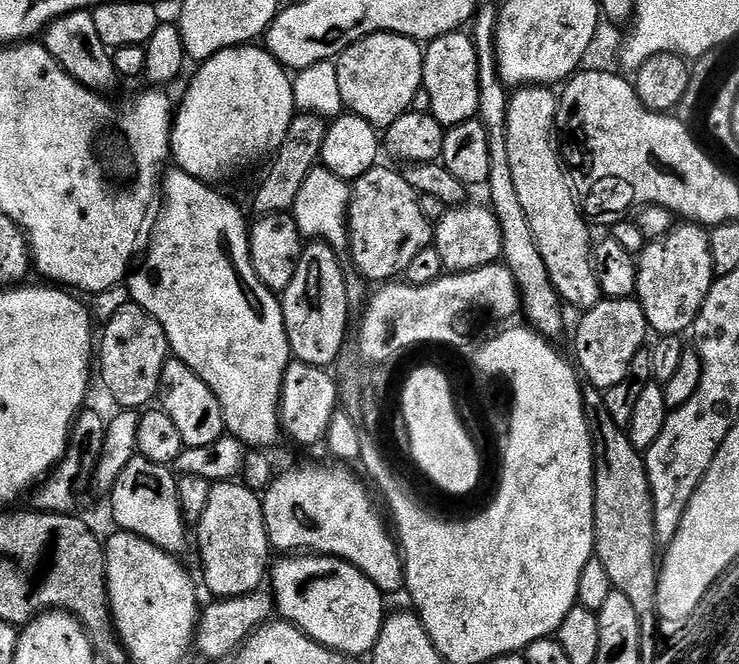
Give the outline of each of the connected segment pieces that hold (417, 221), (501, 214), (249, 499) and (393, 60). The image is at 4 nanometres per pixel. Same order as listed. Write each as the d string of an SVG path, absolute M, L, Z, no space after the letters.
M383 166L372 168L355 181L347 228L355 271L368 282L392 282L403 277L414 258L434 240L434 228L422 212L420 196L403 174Z
M481 7L474 17L476 29L470 35L476 45L478 54L478 82L480 83L480 111L478 119L483 124L490 138L490 178L487 191L492 191L490 206L500 219L504 238L503 263L512 271L516 285L520 287L522 312L528 315L527 323L541 336L557 338L564 332L565 305L562 303L556 288L550 282L550 274L546 270L546 262L542 262L542 254L538 250L538 242L534 242L534 230L530 230L530 222L526 218L526 210L522 210L522 202L518 198L518 189L514 187L514 174L510 174L510 154L506 150L508 141L508 101L509 89L502 82L498 62L496 61L496 23L498 12L494 7Z
M225 482L212 484L212 493L206 496L206 509L202 525L208 531L204 540L204 584L213 592L216 598L231 598L249 596L259 593L260 583L267 581L270 576L268 555L273 555L274 549L268 543L268 527L264 521L264 506L261 497L251 488L240 482Z
M375 32L365 40L350 46L335 61L338 83L344 108L358 118L362 118L377 130L386 130L398 122L413 107L416 95L421 95L424 87L424 48L417 41L405 36L395 36L392 32Z

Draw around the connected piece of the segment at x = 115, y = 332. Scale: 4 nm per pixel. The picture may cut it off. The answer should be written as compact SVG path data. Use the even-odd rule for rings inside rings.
M127 307L109 322L104 332L104 342L98 346L98 370L104 374L104 384L109 394L124 407L121 409L144 410L151 405L148 403L155 396L157 399L161 395L165 383L164 367L168 365L170 349L164 327L145 308Z

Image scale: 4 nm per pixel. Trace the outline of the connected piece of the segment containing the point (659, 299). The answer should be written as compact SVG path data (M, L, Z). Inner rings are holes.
M684 222L681 225L681 228L680 225L673 227L667 236L651 241L638 257L640 273L636 296L648 319L649 329L660 336L680 336L687 328L689 331L695 325L698 314L710 294L714 279L709 229L695 222Z

